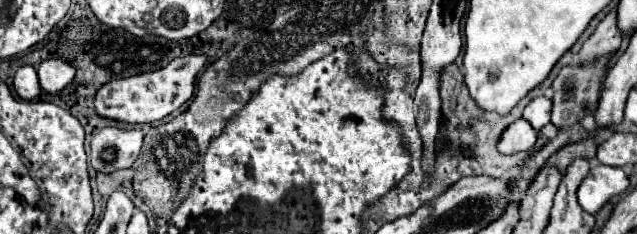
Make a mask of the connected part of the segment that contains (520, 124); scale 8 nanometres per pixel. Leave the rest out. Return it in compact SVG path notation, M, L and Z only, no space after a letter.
M523 118L515 120L505 134L501 136L501 140L497 142L497 150L501 154L519 154L519 152L529 152L535 146L537 140L537 132L531 128L531 124Z

